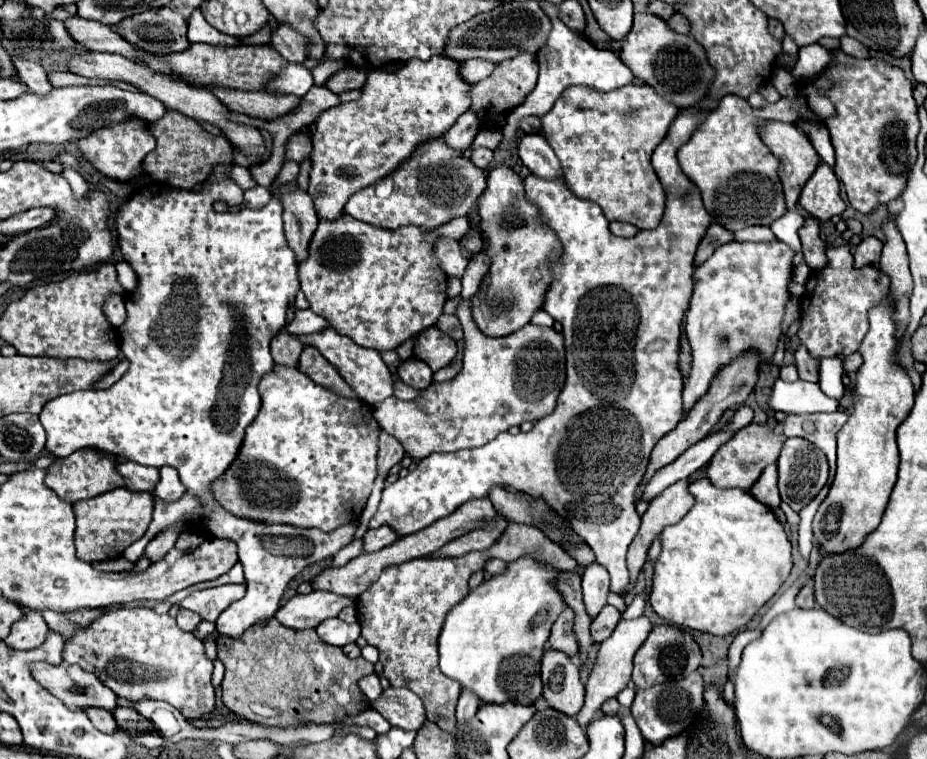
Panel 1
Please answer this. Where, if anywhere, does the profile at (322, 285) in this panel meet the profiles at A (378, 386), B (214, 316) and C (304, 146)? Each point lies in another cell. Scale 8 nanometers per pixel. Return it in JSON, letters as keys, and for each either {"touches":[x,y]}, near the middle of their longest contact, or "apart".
{"A":{"touches":[353,340]},"B":{"touches":[298,276]},"C":"apart"}

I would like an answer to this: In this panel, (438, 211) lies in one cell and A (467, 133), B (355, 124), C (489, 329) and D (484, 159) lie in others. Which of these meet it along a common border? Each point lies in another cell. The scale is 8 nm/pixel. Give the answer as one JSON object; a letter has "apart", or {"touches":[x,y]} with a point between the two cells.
{"A":{"touches":[449,147]},"B":{"touches":[391,171]},"C":{"touches":[482,192]},"D":{"touches":[475,165]}}

